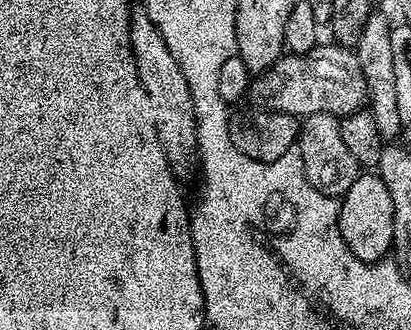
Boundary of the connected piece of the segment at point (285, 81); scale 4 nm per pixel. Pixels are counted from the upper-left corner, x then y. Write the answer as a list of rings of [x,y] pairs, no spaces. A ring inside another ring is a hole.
[[[338,43],[318,44],[307,54],[284,54],[275,65],[260,72],[249,85],[247,99],[254,108],[294,117],[327,113],[337,118],[362,110],[368,102],[366,78],[356,52]]]

